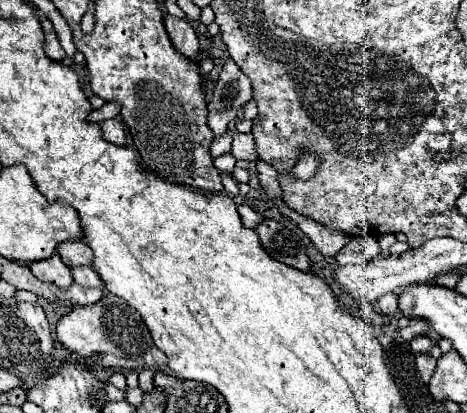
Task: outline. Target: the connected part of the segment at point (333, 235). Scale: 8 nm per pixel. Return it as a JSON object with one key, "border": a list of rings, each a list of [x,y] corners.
{"border":[[[276,198],[274,204],[284,216],[294,220],[298,224],[298,228],[312,240],[312,244],[326,256],[336,256],[346,246],[346,242],[350,240],[350,234],[346,234],[346,232],[328,228],[326,224],[320,224],[308,216],[300,216],[300,212],[292,210],[282,198]]]}

